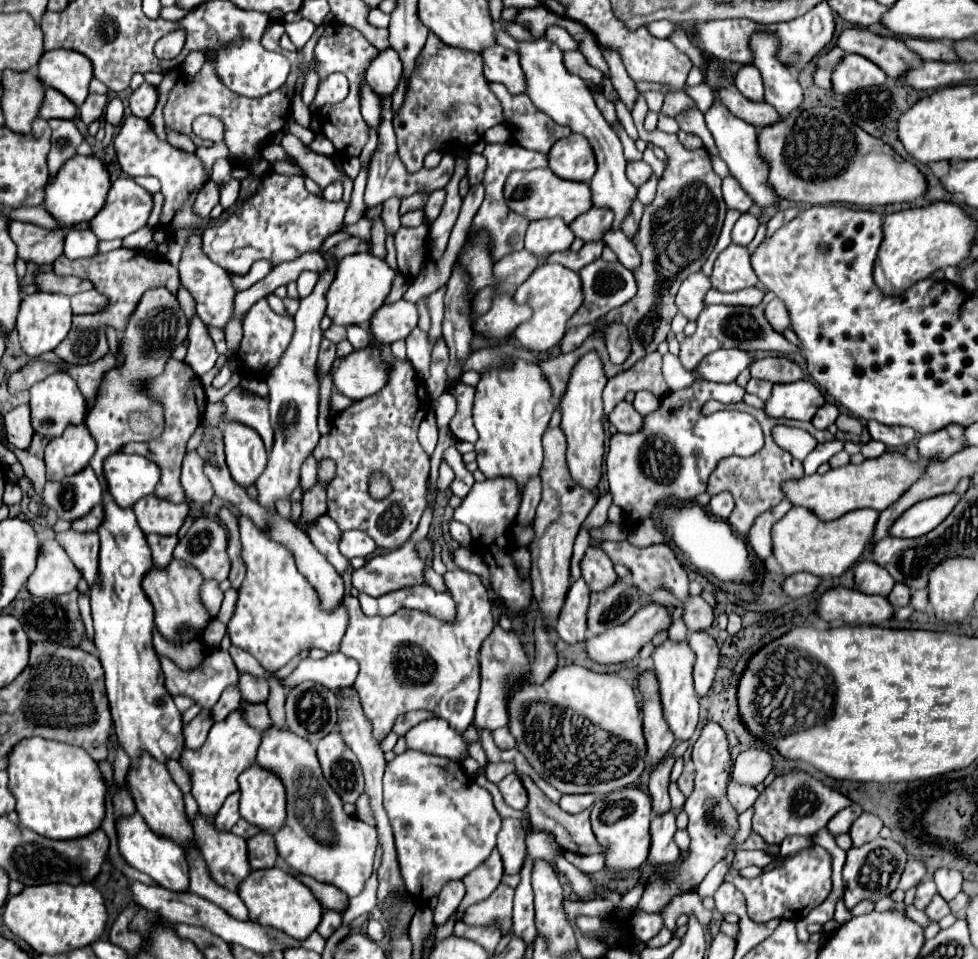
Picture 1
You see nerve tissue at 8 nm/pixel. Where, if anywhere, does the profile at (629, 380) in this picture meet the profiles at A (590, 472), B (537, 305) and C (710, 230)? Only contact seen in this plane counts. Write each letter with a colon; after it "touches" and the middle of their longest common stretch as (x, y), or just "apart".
A: touches (602, 400)
B: apart
C: touches (633, 365)

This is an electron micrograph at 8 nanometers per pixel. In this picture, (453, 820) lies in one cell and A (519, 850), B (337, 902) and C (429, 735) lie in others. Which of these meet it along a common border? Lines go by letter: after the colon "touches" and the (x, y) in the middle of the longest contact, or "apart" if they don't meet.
A: touches (498, 832)
B: apart
C: touches (434, 754)

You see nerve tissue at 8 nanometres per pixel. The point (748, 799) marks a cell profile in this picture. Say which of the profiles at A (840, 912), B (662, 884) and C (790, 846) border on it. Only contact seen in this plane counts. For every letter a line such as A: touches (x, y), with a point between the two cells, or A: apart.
A: apart
B: touches (729, 799)
C: apart

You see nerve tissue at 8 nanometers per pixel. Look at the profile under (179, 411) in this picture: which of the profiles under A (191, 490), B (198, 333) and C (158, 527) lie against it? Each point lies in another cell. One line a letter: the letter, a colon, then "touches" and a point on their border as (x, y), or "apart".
A: touches (180, 480)
B: touches (192, 369)
C: touches (168, 500)

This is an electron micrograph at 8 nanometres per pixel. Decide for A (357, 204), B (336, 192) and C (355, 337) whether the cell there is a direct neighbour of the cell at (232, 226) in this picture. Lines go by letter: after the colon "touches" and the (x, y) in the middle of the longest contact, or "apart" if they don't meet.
A: touches (344, 213)
B: touches (330, 200)
C: apart

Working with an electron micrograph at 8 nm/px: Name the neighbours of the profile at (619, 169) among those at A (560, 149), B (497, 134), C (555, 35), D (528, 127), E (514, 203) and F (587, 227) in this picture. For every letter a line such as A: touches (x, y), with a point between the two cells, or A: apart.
A: touches (593, 152)
B: apart
C: touches (554, 43)
D: touches (547, 113)
E: touches (590, 194)
F: touches (609, 210)

